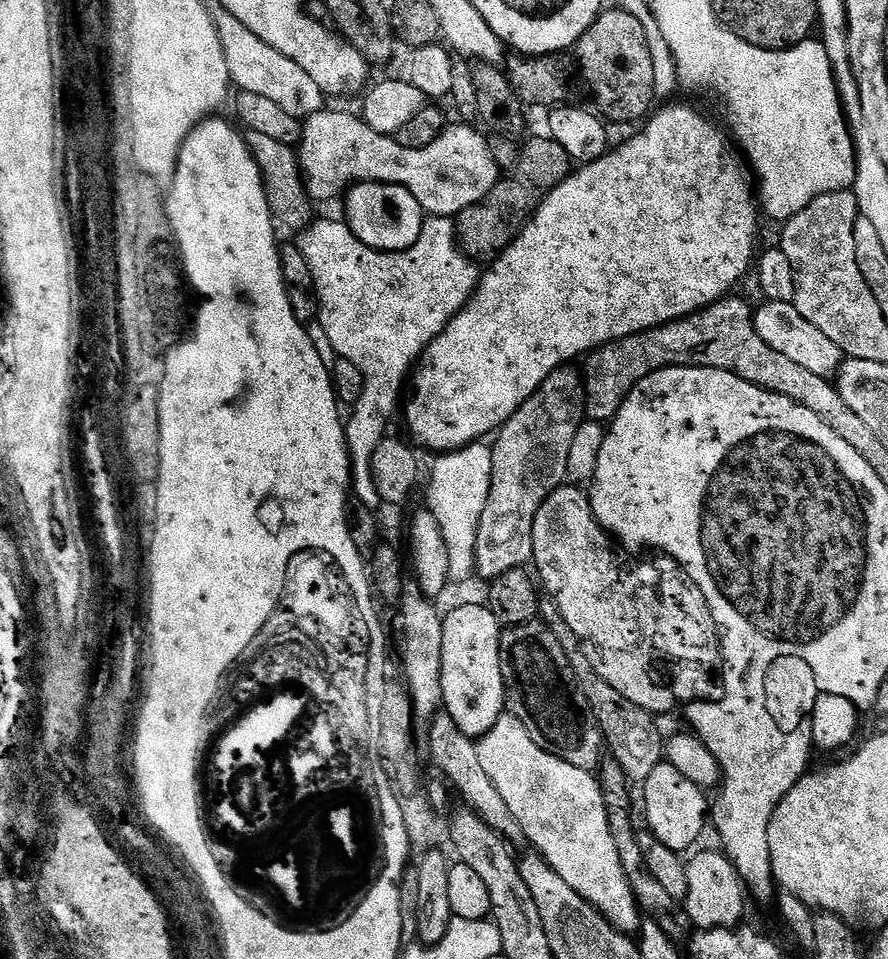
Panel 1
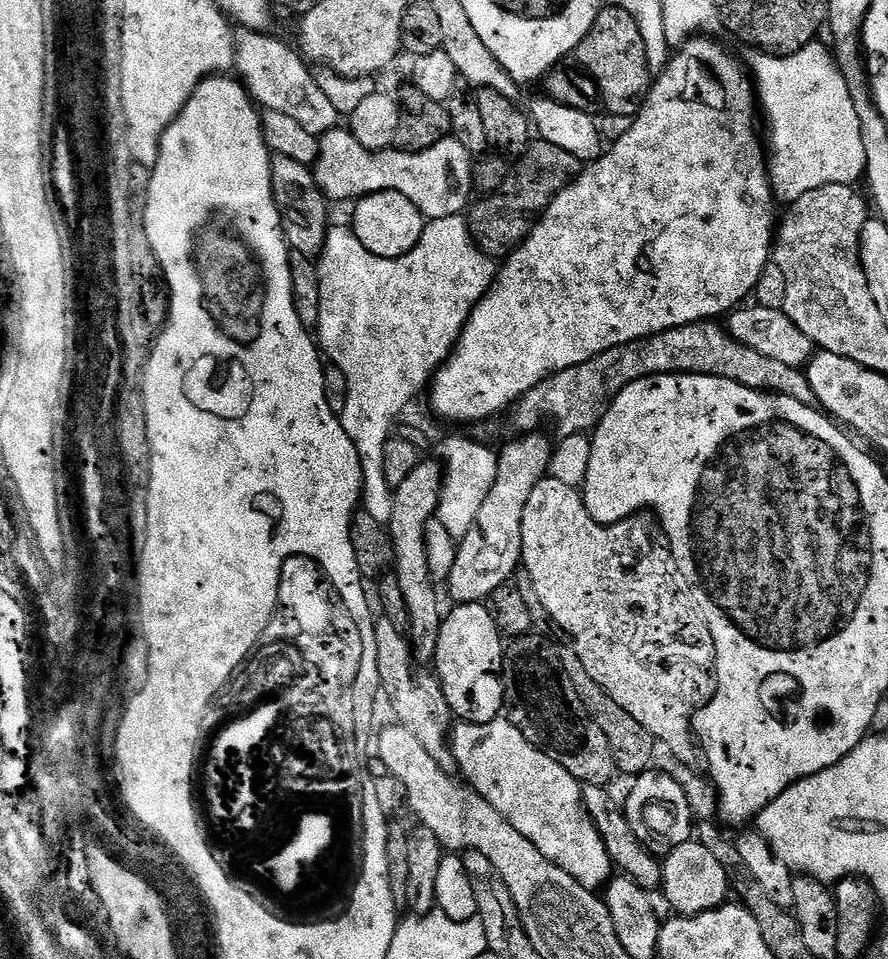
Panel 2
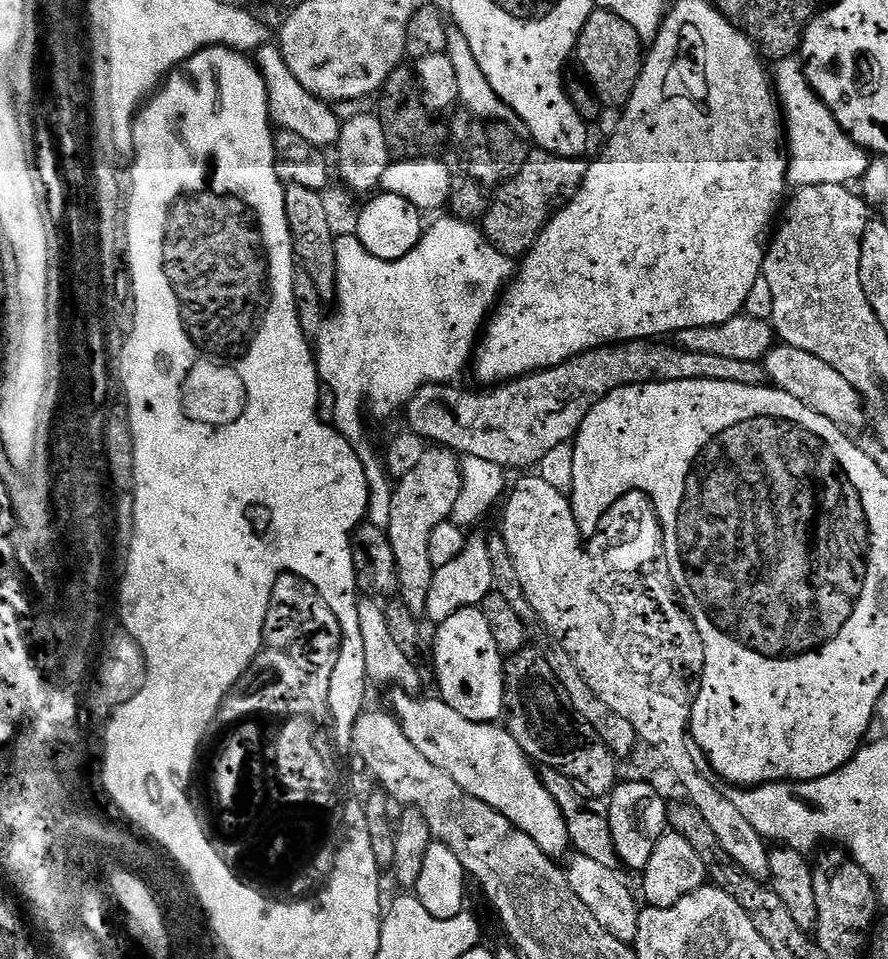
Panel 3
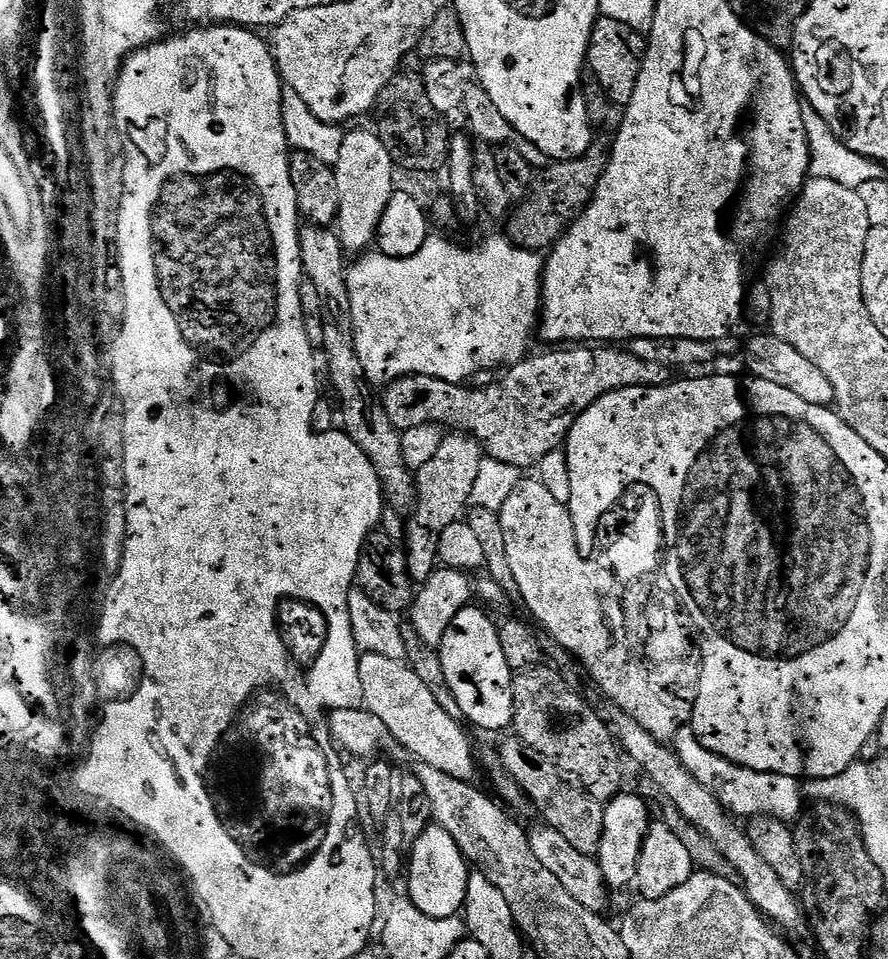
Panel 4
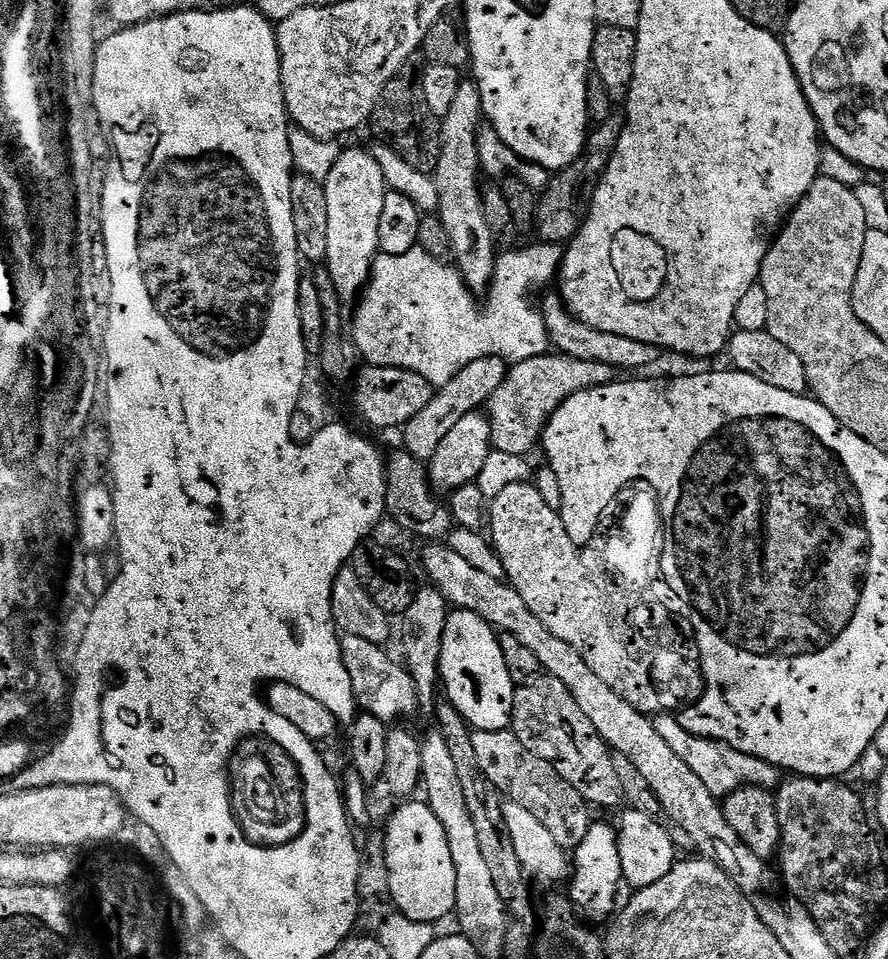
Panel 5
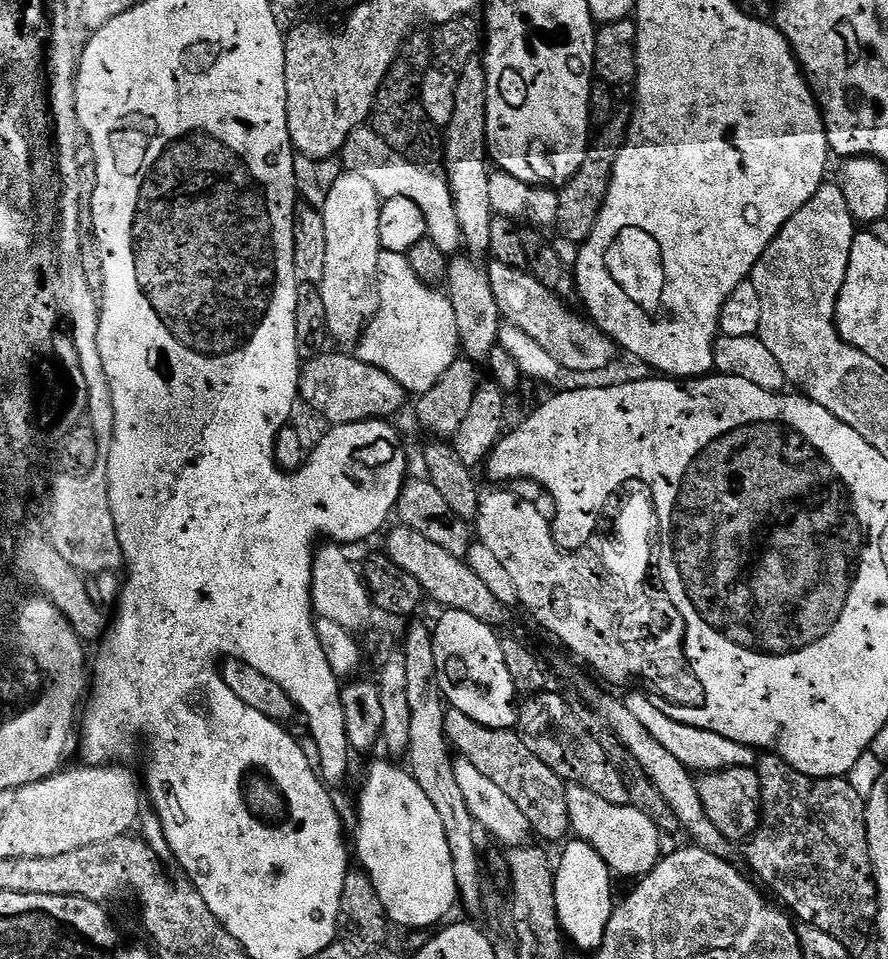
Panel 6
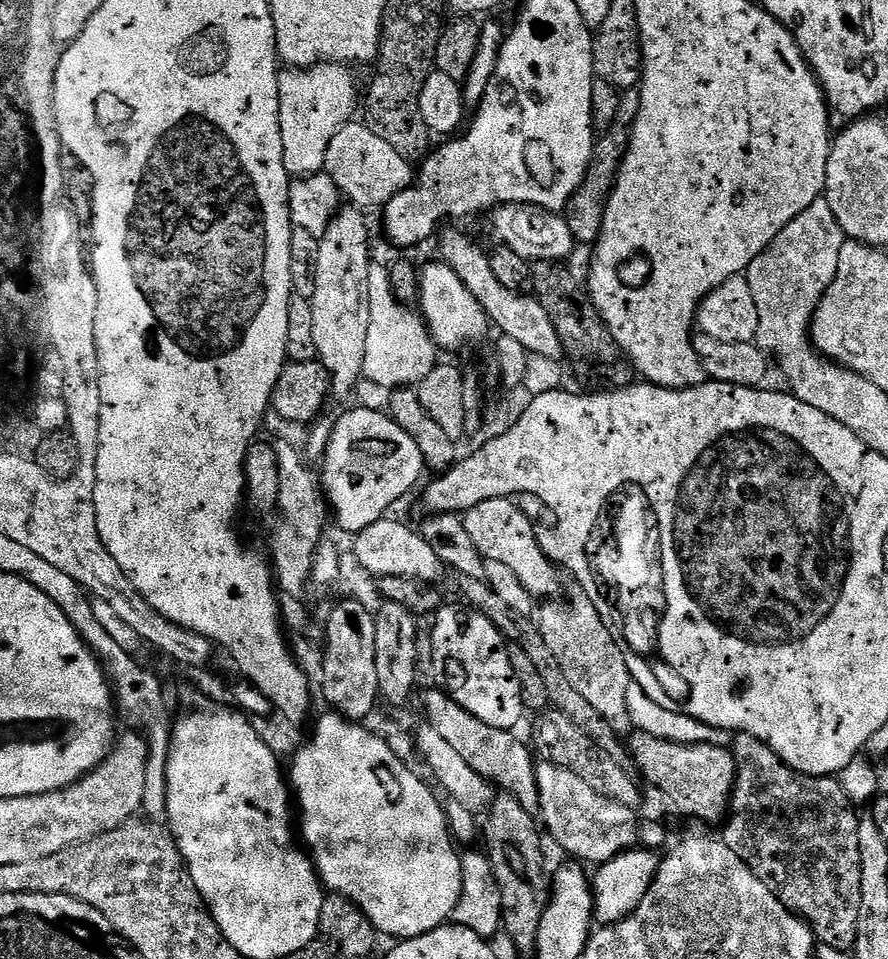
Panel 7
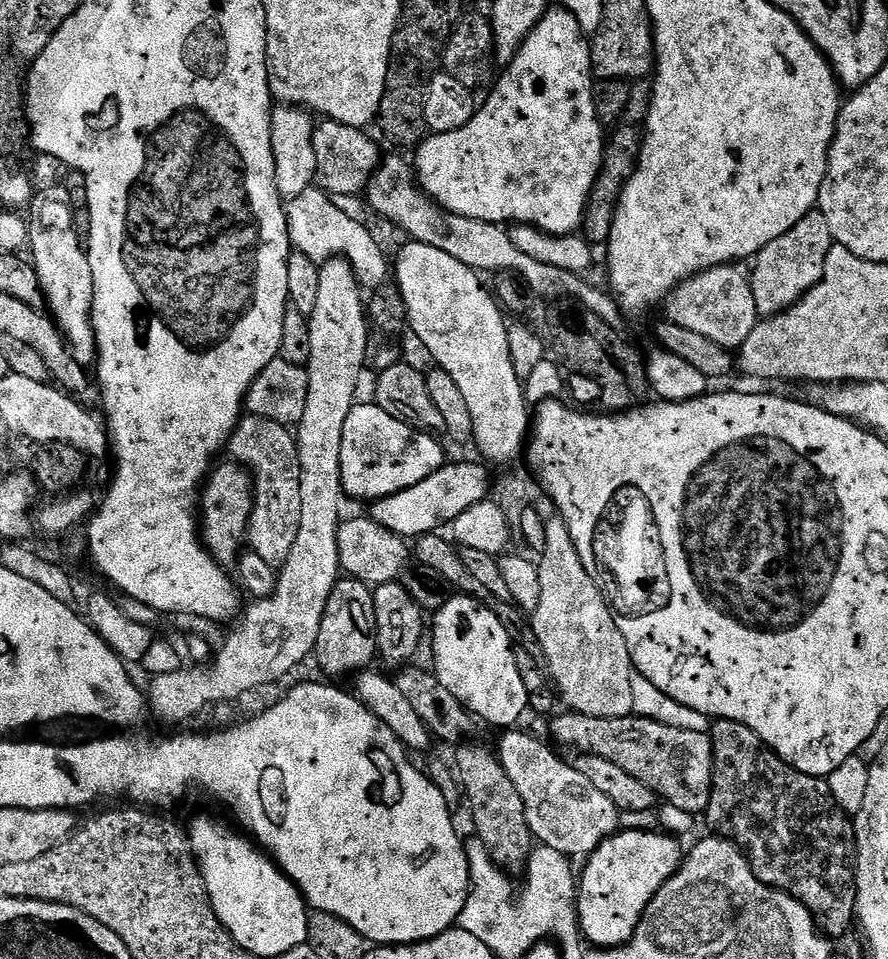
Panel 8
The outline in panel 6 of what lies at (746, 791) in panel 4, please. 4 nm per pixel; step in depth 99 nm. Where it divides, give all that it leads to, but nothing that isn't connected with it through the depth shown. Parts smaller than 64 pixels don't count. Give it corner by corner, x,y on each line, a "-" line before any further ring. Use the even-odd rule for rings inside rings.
632,692
626,696
628,709
640,719
642,726
650,730
693,773
701,773
703,770
720,772
724,768
755,768
758,763
757,749
747,748
745,744
730,742
730,738
714,736
710,730
698,730
694,726
686,726
682,722
674,722
667,711
659,708
648,696
640,692

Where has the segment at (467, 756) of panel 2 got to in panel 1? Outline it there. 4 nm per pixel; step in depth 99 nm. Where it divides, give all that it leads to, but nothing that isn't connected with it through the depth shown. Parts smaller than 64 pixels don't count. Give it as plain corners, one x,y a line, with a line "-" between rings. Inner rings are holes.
508,714
501,716
500,721
486,735
479,737
476,749
486,774
490,774
490,782
498,786
498,794
502,794
506,806
510,806
510,814
514,814
527,843
536,847
533,849
543,856
544,861
556,871
558,878
570,886
570,890
586,898
586,902
595,906
615,928
625,934
635,933
641,927
642,913
622,870
618,846
614,846
614,834
610,830
599,779
593,773
578,770
578,766
570,766
570,762
562,762
562,758
542,751
523,726
514,722

